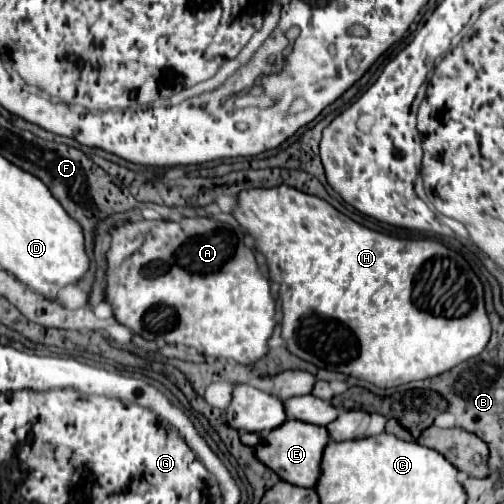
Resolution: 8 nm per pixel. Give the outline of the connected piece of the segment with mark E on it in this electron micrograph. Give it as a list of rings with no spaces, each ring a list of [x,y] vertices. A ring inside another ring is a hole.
[[[287,420],[275,432],[269,432],[261,444],[255,446],[257,458],[273,468],[281,480],[295,484],[295,486],[305,486],[305,488],[315,488],[319,474],[321,474],[321,458],[323,458],[323,448],[329,444],[329,432],[327,428],[319,428],[315,424],[299,422],[299,420]]]

